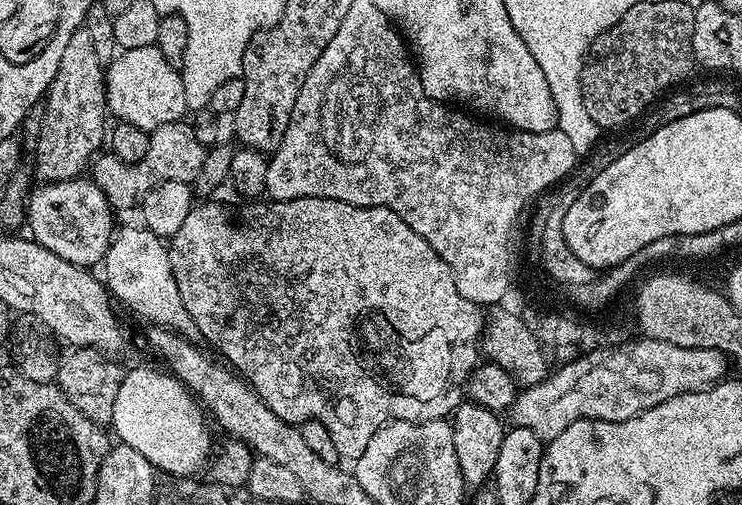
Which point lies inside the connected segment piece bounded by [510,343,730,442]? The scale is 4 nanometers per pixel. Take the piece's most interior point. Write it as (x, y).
(614, 386)

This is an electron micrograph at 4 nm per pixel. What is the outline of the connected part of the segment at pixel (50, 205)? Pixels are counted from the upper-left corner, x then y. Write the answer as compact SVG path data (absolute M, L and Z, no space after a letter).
M91 178L53 180L37 185L29 191L26 201L26 228L32 231L29 232L31 239L80 268L91 269L92 264L99 265L114 233L114 209L106 194Z

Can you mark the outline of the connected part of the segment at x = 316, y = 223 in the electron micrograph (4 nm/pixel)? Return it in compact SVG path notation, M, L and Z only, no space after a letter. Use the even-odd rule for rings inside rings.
M299 196L293 200L273 203L273 208L261 218L257 228L247 228L244 224L235 224L222 205L208 203L212 202L204 202L201 208L200 205L193 206L190 214L186 214L182 221L178 234L170 238L167 247L174 279L182 303L200 331L199 339L209 349L219 353L247 380L248 385L260 395L266 406L270 406L270 410L274 410L278 418L293 426L305 424L308 420L322 422L322 426L330 430L330 438L334 438L334 446L338 446L341 457L352 462L362 454L362 450L366 450L366 446L370 446L370 438L374 438L376 431L394 420L421 424L427 420L445 419L456 411L465 399L469 378L482 360L486 316L481 305L462 296L452 267L433 250L426 238L410 230L410 226L406 226L404 219L394 214L394 210L363 208L350 202L338 202L334 198Z

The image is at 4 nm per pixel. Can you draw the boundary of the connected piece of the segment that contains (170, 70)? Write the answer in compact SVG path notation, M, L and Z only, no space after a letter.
M155 44L123 49L107 65L106 91L109 113L116 115L119 123L138 126L149 134L156 128L183 121L184 112L189 111L180 69L170 66Z

